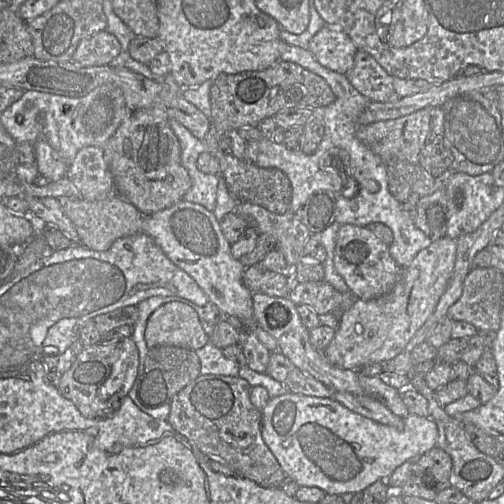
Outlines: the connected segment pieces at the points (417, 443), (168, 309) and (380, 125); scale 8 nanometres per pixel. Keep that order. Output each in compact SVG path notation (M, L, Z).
M288 392L281 396L270 398L266 406L261 410L261 414L263 440L276 457L286 475L294 479L300 486L319 487L327 494L343 495L345 493L357 493L364 490L379 479L386 480L398 466L406 461L415 461L418 457L437 446L438 441L438 427L435 421L430 417L409 414L404 418L404 425L402 429L397 429L392 426L380 424L353 412L340 402L336 401L334 398L314 397Z
M179 302L164 304L150 315L144 338L148 349L172 346L195 351L210 342L197 313Z
M423 108L396 119L359 126L356 132L357 138L370 150L378 154L385 166L386 160L391 160L392 156L403 157L412 164L419 164L421 150L429 141L431 132L431 109Z

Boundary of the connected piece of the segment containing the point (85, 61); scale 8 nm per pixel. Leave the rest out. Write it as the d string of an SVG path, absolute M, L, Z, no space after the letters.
M103 30L83 39L71 60L81 67L107 65L118 57L121 50L118 39L107 30Z

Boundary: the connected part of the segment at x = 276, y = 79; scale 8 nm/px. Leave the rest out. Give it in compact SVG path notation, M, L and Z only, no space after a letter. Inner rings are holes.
M279 61L261 71L221 74L211 81L210 124L221 133L228 130L259 127L260 123L289 108L324 109L336 99L329 84L321 76L293 63Z

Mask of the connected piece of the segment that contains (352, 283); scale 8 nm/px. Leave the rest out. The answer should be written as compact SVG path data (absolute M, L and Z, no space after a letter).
M341 225L334 250L334 266L351 293L358 299L371 300L391 291L399 281L403 268L389 253L389 246L366 227Z

